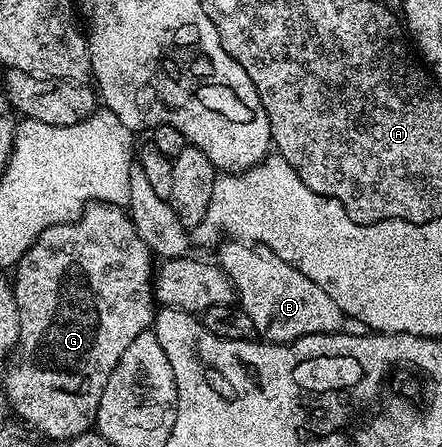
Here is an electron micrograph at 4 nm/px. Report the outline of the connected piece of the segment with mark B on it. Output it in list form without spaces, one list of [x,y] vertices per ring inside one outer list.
[[[233,239],[223,240],[217,249],[216,264],[232,283],[237,304],[248,311],[254,332],[263,342],[285,345],[304,335],[337,333],[343,328],[344,315],[336,302],[308,275],[300,275],[296,267],[280,259],[276,251]]]

